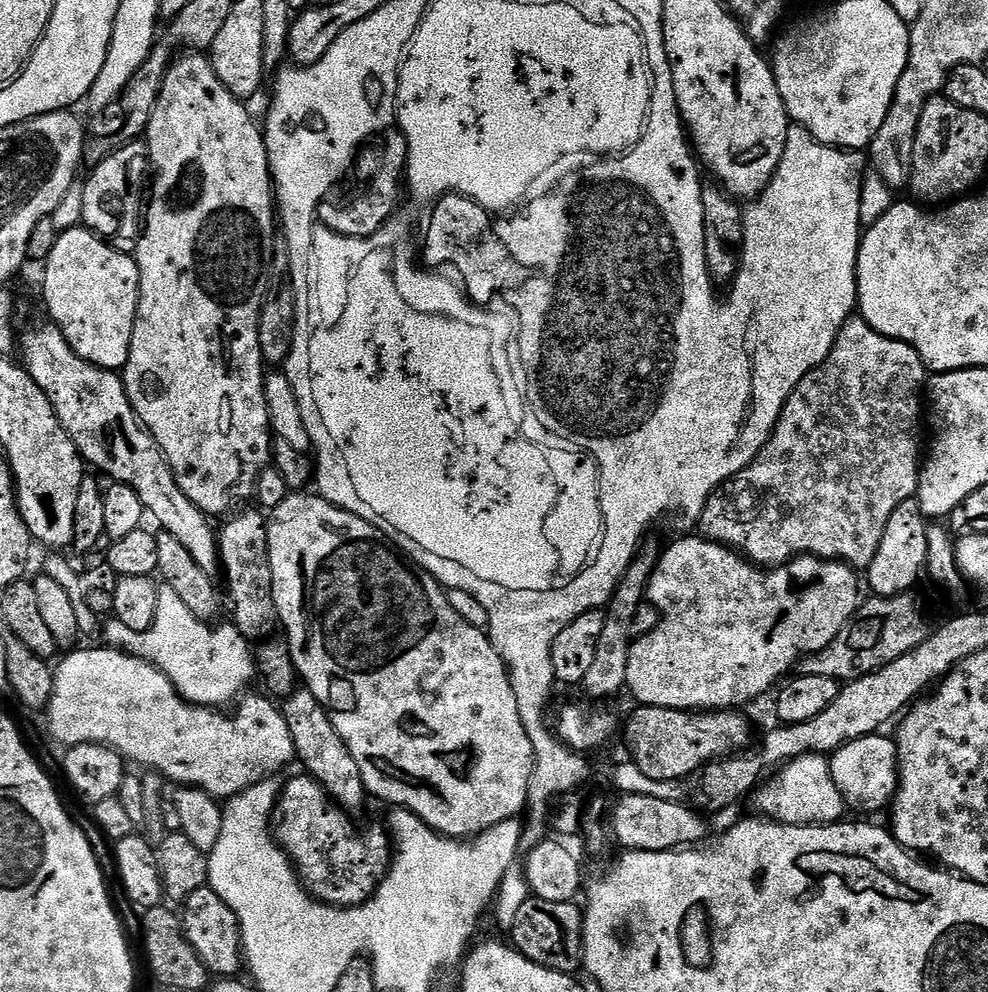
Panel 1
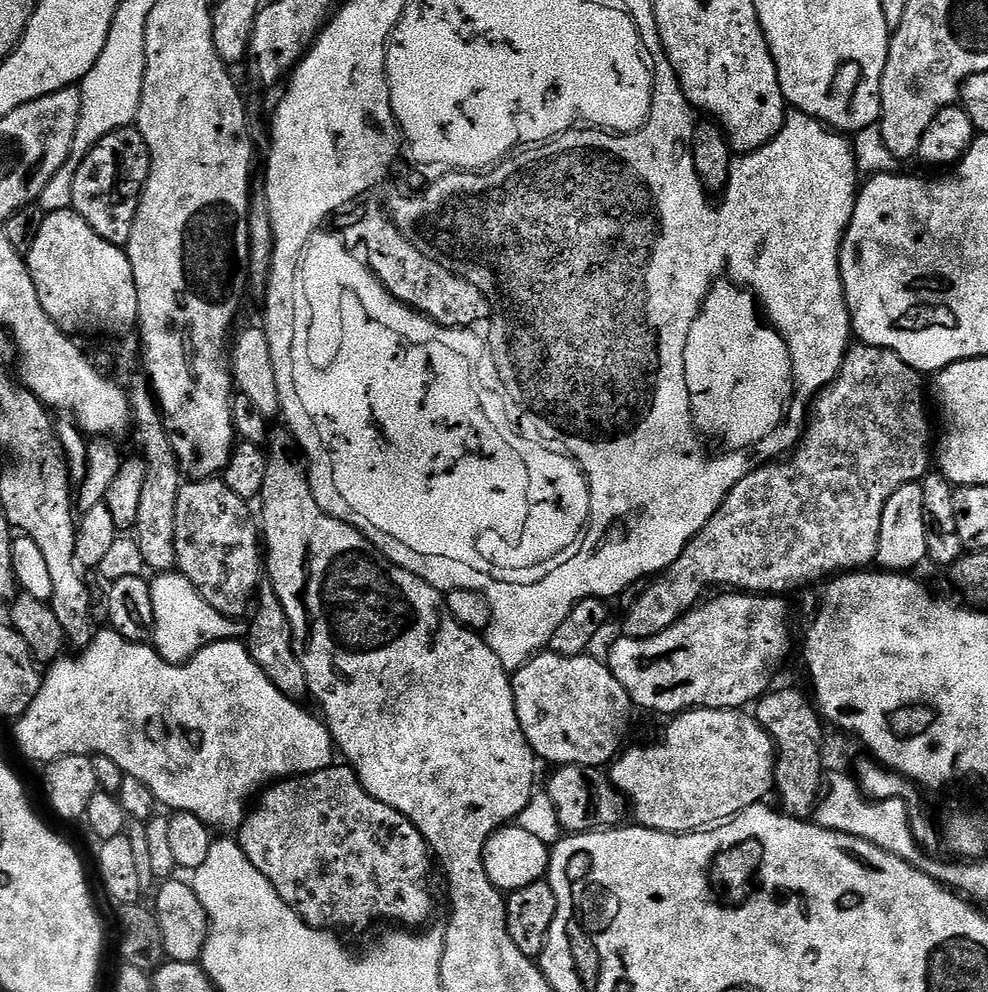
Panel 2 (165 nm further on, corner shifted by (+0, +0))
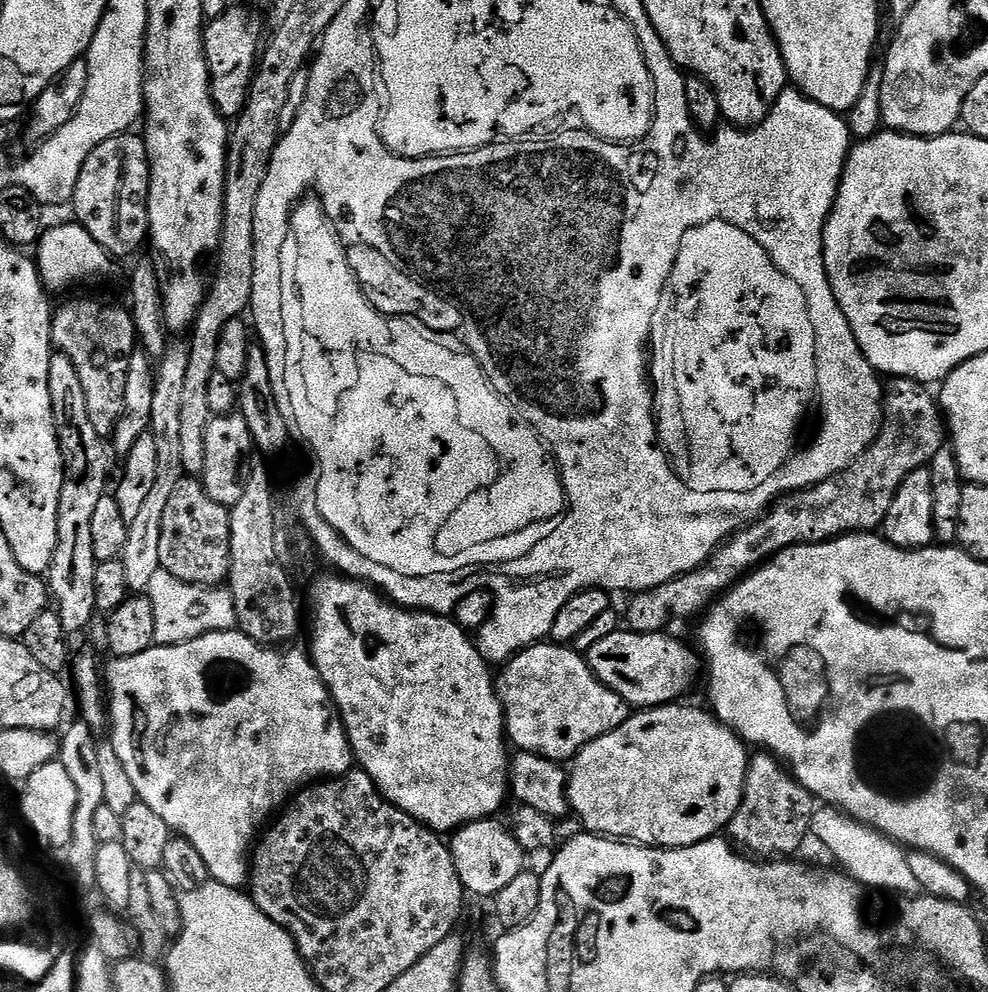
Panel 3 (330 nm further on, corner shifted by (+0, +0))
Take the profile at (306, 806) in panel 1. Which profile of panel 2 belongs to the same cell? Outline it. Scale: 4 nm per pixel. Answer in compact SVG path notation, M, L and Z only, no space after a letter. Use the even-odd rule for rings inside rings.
M333 766L331 768L327 768L326 770L322 770L321 772L315 772L314 774L310 774L309 776L297 776L291 780L281 780L269 787L267 791L263 793L259 797L258 803L245 815L244 823L240 825L238 829L238 843L240 845L241 850L246 854L246 858L250 858L250 862L256 867L256 869L264 875L270 881L270 883L275 886L278 890L278 894L281 898L291 906L302 919L310 925L311 928L318 928L321 930L340 930L336 928L368 928L371 924L376 924L379 920L389 920L390 923L396 924L392 926L403 926L408 930L416 930L421 926L419 924L424 924L428 919L431 918L432 915L436 912L436 892L432 889L432 864L434 868L434 856L428 847L428 843L425 842L423 834L415 828L410 822L410 818L406 818L401 814L398 810L394 810L390 806L386 806L386 802L378 802L378 798L374 798L367 790L360 785L360 780L357 778L355 772L352 771L351 767L343 766L344 768L340 768L341 766Z

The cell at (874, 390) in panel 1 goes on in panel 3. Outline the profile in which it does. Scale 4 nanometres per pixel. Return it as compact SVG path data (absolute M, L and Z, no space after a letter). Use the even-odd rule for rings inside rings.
M889 379L882 405L880 435L848 469L821 484L813 484L801 492L792 490L779 497L756 523L741 528L721 544L701 568L649 592L635 593L629 599L632 601L628 604L627 627L634 632L664 632L667 624L675 620L699 617L729 588L735 588L753 568L795 544L821 544L823 540L834 540L850 532L875 533L883 525L902 482L906 482L914 470L929 467L934 454L945 447L946 420L937 397L928 392L931 391L915 380Z

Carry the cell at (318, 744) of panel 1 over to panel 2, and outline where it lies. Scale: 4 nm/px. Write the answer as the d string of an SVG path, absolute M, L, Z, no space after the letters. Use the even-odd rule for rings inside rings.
M270 586L259 589L258 603L255 605L251 620L252 625L248 628L246 647L254 658L254 662L258 662L258 666L264 671L266 678L270 678L270 682L274 682L274 686L278 686L278 690L282 690L282 694L286 694L286 698L297 702L309 699L306 670L302 670L302 662L296 657L296 651L292 645L292 627L286 618L286 610L282 606L278 594Z

